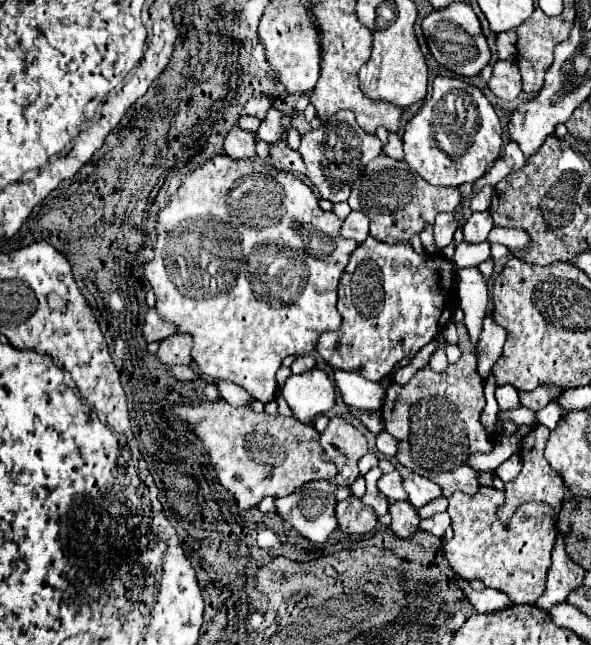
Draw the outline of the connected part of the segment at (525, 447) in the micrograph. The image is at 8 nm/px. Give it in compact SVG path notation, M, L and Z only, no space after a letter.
M542 424L534 426L530 430L530 434L522 440L522 460L524 460L524 466L522 466L522 472L516 480L508 482L506 484L506 502L502 504L502 510L498 510L498 518L502 518L502 522L508 522L512 516L514 516L514 510L522 504L522 502L548 502L552 504L556 510L560 510L564 498L566 498L566 486L562 482L562 476L558 476L556 470L552 470L546 460L544 460L544 446L550 438L550 430Z

